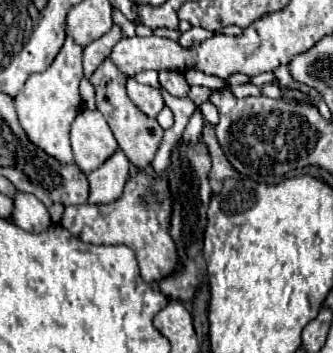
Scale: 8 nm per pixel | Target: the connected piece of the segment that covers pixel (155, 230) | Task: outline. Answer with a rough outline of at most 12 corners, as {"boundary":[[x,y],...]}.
{"boundary":[[134,173],[118,201],[68,205],[62,227],[126,245],[146,283],[182,267],[164,175]]}

